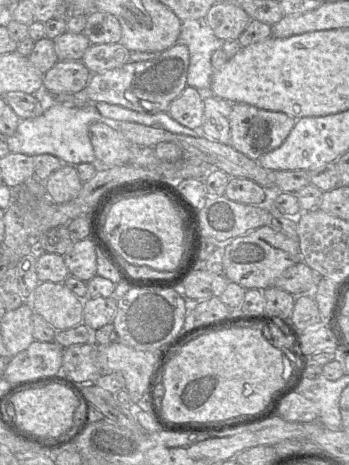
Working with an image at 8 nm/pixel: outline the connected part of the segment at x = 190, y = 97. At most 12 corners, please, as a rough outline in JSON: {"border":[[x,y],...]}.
{"border":[[187,86],[167,113],[183,126],[203,123],[205,92]]}

